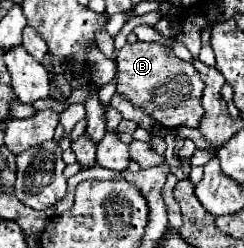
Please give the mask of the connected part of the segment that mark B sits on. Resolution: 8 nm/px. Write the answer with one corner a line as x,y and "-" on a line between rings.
135,41
125,43
117,53
117,93
123,95
135,107
141,107
151,115
159,125
197,128
205,111
201,104
201,95
205,83
201,81
197,69
191,63
181,61
173,55
171,47
153,41

